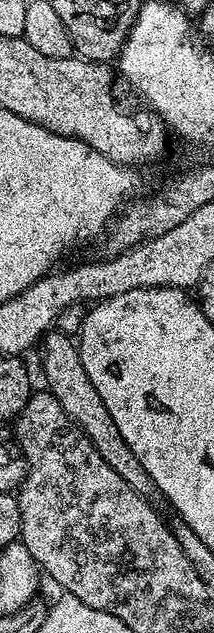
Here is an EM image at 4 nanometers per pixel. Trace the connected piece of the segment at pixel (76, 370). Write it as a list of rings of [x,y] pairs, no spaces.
[[[48,332],[42,338],[44,351],[40,354],[40,366],[44,369],[44,378],[48,381],[47,393],[54,395],[58,404],[79,426],[80,430],[98,448],[98,454],[134,492],[148,496],[153,493],[154,487],[146,468],[138,464],[138,456],[130,452],[130,444],[122,440],[122,432],[118,432],[118,424],[110,420],[110,412],[106,412],[106,404],[102,404],[102,396],[94,392],[94,384],[90,384],[90,376],[86,376],[86,368],[82,366],[80,359],[80,347],[69,335],[63,332]]]

